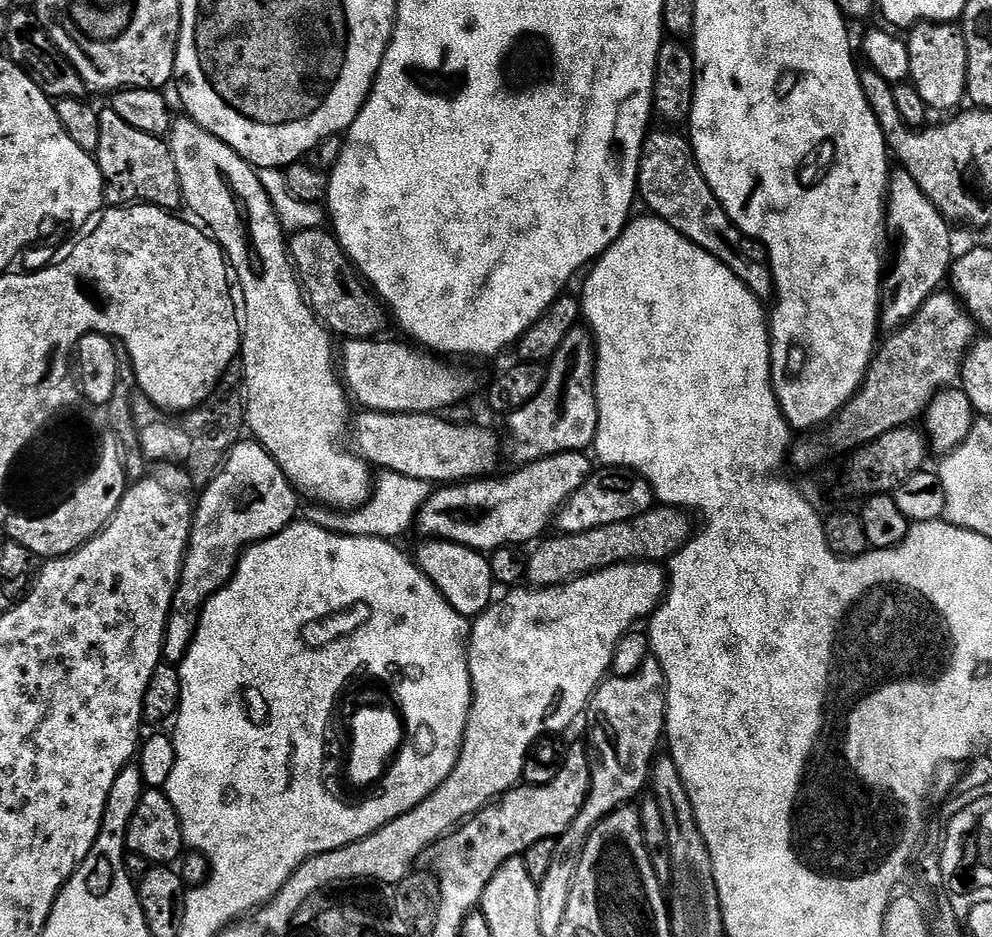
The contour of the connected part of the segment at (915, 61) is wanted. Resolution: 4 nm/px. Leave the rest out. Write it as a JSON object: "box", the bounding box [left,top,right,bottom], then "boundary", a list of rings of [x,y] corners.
{"box":[906,22,968,112],"boundary":[[[921,22],[907,33],[906,43],[910,83],[922,94],[922,102],[940,112],[959,109],[959,104],[965,103],[968,90],[968,55],[963,31],[952,22]]]}

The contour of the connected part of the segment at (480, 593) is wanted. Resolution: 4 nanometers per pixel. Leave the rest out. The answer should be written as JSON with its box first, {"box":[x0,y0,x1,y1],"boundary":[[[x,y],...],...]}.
{"box":[414,539,493,618],"boundary":[[[425,539],[414,551],[416,564],[424,571],[424,577],[458,610],[458,614],[475,618],[483,614],[493,603],[492,565],[489,557],[465,544],[455,544],[449,540]]]}

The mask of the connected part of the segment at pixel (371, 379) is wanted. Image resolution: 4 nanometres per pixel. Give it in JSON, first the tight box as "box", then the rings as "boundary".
{"box":[338,338,476,414],"boundary":[[[369,338],[367,340],[350,340],[345,339],[344,353],[339,353],[338,356],[338,368],[342,373],[342,383],[351,399],[356,400],[361,405],[361,409],[370,412],[427,412],[429,414],[440,414],[445,410],[443,408],[448,408],[451,404],[460,404],[472,391],[476,388],[476,376],[472,372],[467,372],[464,368],[455,368],[455,363],[449,362],[447,359],[441,358],[439,355],[433,354],[427,350],[421,350],[419,347],[413,346],[411,343],[399,344],[396,340],[384,340],[385,338]]]}

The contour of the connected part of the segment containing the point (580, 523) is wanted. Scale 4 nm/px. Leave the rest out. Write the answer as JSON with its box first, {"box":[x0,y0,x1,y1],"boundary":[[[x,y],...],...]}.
{"box":[554,467,654,534],"boundary":[[[601,467],[593,471],[582,487],[560,507],[554,517],[554,524],[561,533],[582,534],[598,526],[610,526],[614,522],[626,522],[630,518],[649,512],[654,507],[652,488],[646,478],[630,468]]]}

